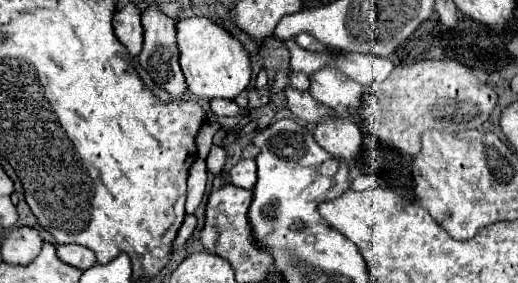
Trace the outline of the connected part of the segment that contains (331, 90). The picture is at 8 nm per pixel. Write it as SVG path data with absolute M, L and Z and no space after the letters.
M327 66L313 76L309 76L311 88L309 94L321 104L333 110L353 110L361 108L363 86L355 80L349 80L343 72L333 66Z

